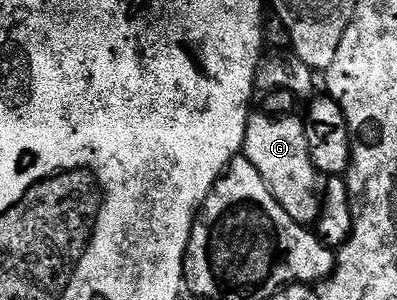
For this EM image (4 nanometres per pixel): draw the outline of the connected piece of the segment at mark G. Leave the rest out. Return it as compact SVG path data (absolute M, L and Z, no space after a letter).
M262 110L252 111L247 119L242 155L257 166L257 174L265 178L265 186L269 186L273 198L293 222L314 225L321 211L321 174L313 166L309 138L305 138L305 126L298 115L268 116Z

